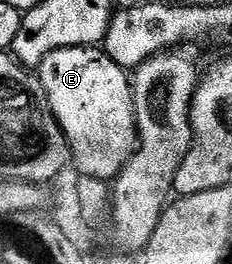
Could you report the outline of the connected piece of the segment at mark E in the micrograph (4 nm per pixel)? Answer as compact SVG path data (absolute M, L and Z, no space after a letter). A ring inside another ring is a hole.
M100 46L68 47L47 56L40 65L39 78L47 93L51 113L63 129L69 143L72 162L93 179L116 180L137 150L137 118L133 108L133 85L126 68L120 67Z

